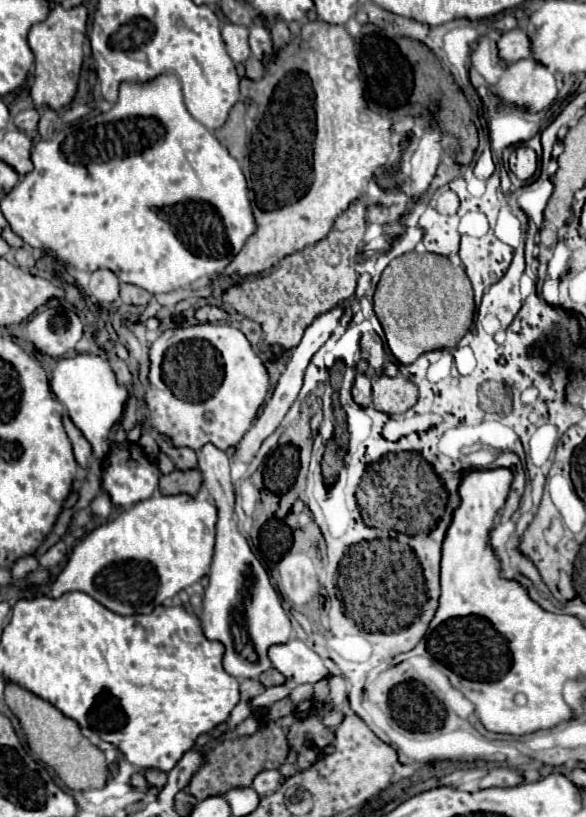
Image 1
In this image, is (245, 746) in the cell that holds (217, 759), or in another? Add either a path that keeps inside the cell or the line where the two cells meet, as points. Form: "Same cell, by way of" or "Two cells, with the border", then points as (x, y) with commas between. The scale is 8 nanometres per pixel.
Same cell, by way of (229, 750)

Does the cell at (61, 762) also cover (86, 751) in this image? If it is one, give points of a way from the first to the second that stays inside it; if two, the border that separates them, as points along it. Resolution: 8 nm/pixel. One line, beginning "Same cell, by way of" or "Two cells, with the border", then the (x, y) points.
Same cell, by way of (73, 759)

